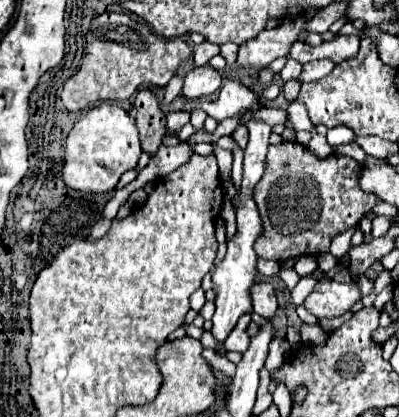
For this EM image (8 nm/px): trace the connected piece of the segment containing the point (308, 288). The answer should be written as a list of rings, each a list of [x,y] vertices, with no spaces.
[[[302,277],[298,284],[290,291],[291,298],[295,306],[302,305],[304,300],[312,292],[316,285],[316,280],[311,277]]]

